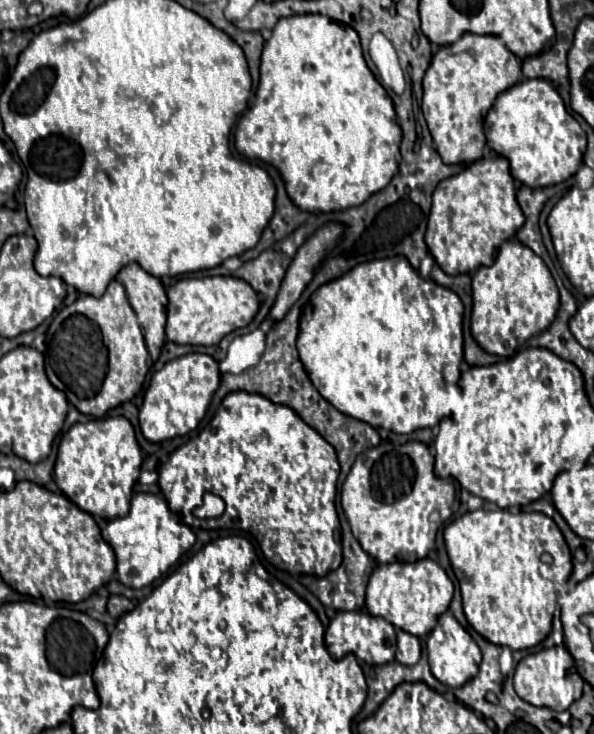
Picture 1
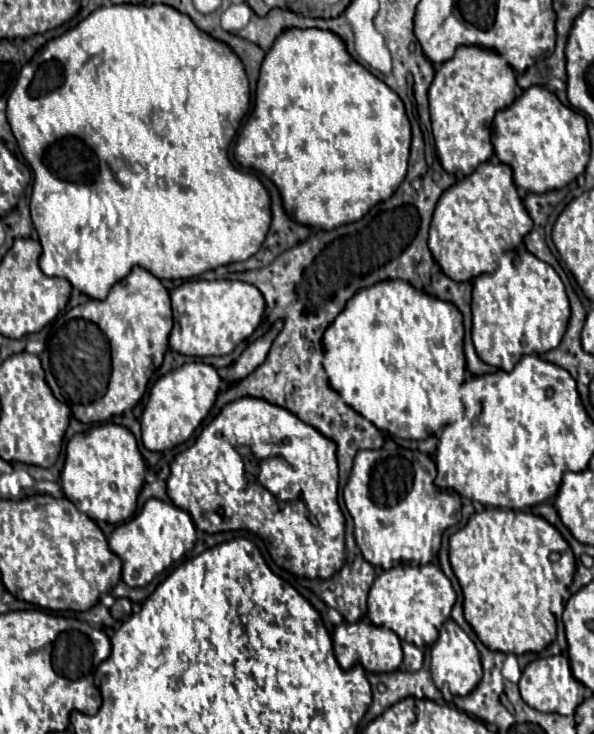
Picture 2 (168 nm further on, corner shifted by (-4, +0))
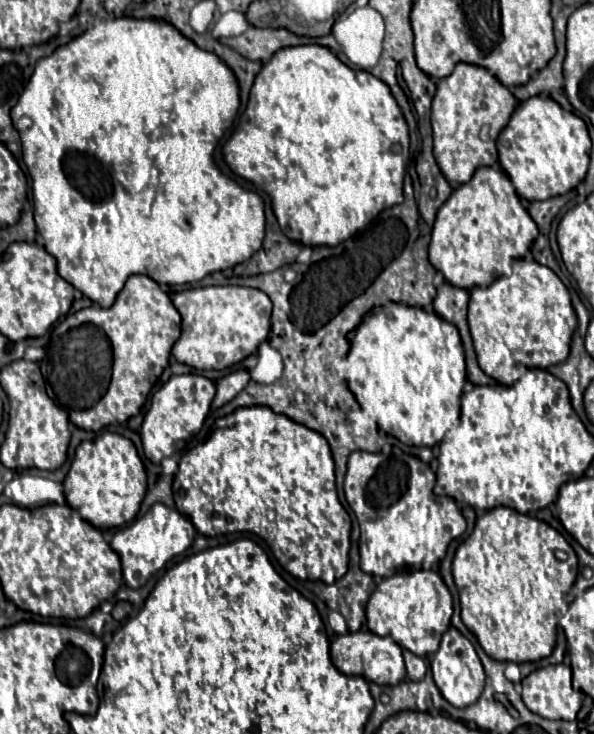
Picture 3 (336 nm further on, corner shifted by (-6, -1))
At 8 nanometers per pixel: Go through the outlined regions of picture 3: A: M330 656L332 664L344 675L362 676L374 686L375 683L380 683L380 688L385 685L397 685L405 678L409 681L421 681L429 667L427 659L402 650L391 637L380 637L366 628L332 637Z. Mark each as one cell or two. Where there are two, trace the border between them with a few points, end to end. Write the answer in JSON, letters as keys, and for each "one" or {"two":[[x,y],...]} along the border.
{"A":{"two":[[403,650],[402,655],[407,677]]}}

